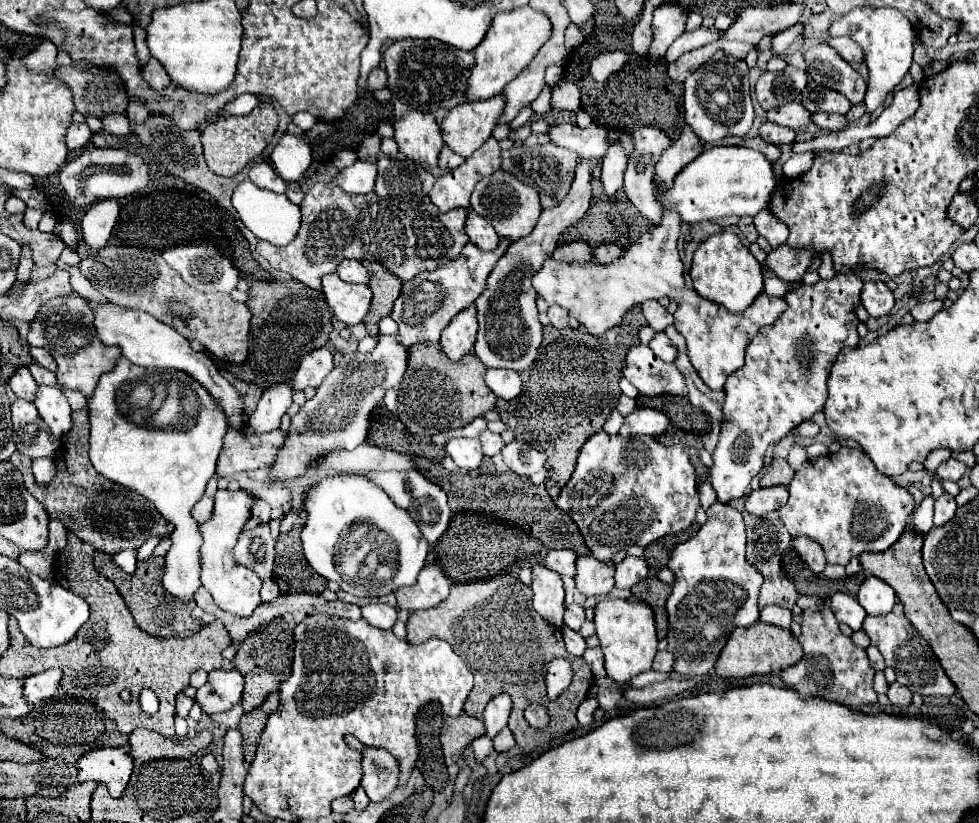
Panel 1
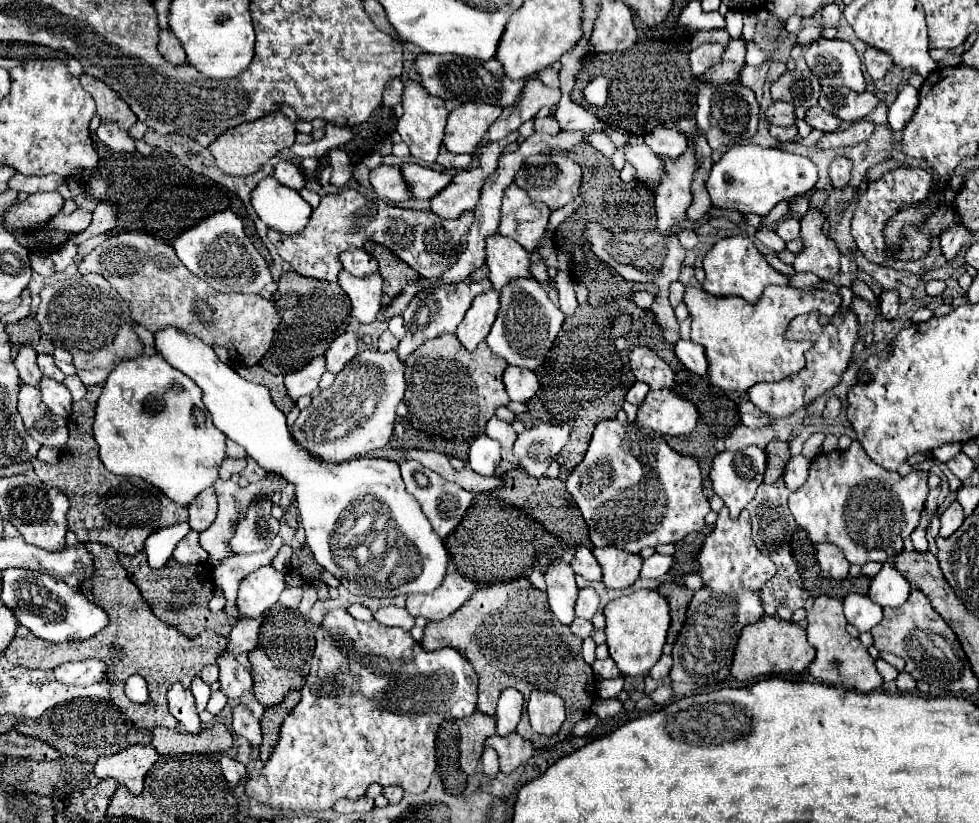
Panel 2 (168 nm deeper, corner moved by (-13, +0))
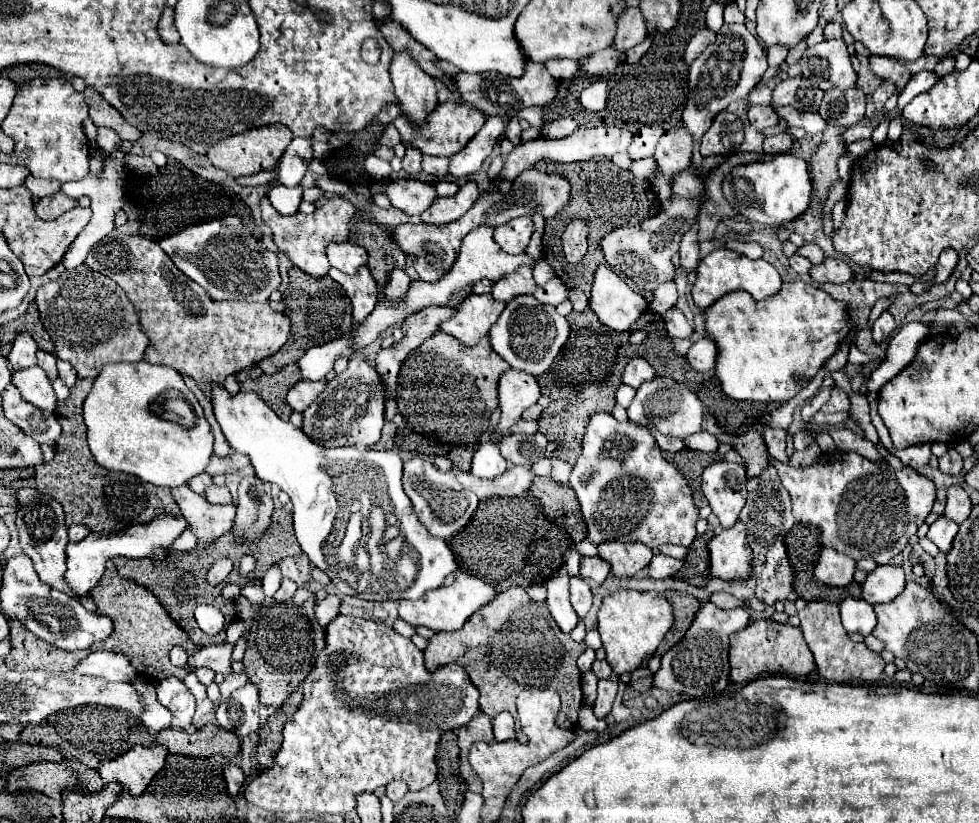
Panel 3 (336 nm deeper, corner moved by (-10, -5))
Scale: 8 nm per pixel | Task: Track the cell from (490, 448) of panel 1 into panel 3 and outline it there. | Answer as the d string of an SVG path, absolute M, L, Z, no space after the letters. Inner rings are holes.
M508 369L500 377L498 399L500 399L502 417L500 417L500 423L494 427L494 433L498 433L498 439L510 435L510 425L514 425L520 413L532 403L536 403L538 397L540 397L540 387L532 375L524 371Z

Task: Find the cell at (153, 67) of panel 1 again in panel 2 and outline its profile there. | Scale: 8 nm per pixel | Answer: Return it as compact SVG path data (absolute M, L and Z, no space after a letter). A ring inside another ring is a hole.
M165 28L159 32L159 52L167 62L173 64L183 64L185 62L185 52L183 46L179 44L179 38L173 36L171 28Z

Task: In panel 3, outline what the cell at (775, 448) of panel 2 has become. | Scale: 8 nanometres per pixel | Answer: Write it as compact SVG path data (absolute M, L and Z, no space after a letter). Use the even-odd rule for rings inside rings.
M706 413L702 427L706 431L710 431L712 435L716 435L720 443L732 443L732 447L744 457L748 477L760 477L770 467L770 455L768 455L768 449L766 449L762 435L758 431L748 431L740 437L728 435L728 433L720 431L720 427L716 425L716 421L710 413Z

